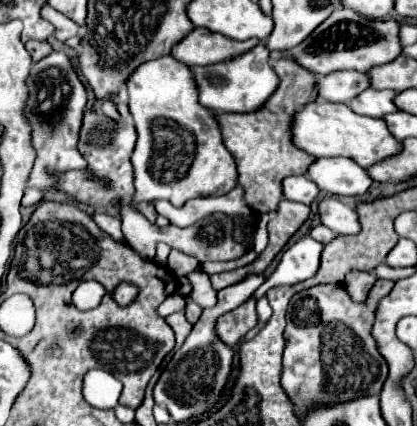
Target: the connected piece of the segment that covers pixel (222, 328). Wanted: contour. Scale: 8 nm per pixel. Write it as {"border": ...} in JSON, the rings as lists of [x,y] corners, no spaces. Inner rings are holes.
{"border":[[[251,297],[240,307],[220,316],[215,326],[218,339],[230,347],[238,344],[240,339],[258,323],[256,303],[257,301]]]}

